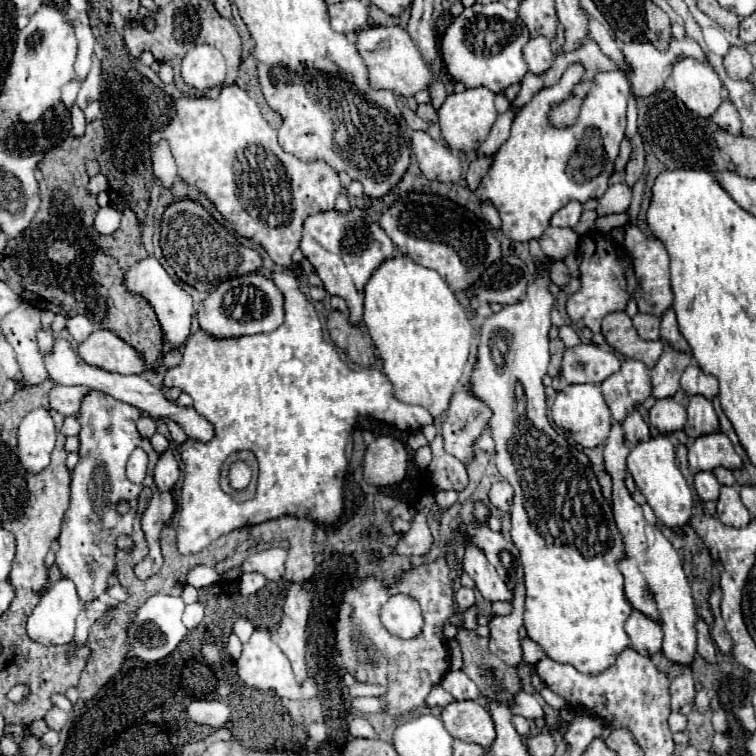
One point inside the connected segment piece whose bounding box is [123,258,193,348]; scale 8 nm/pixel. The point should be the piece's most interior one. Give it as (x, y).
(171, 303)

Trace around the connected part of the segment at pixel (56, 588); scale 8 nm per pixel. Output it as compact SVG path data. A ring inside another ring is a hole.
M61 578L55 584L49 584L41 602L27 620L27 634L31 640L51 646L51 644L69 644L75 632L77 614L83 610L83 604L77 598L75 584L67 578Z

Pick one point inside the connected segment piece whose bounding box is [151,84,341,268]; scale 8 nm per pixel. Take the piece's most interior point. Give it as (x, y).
(224, 147)

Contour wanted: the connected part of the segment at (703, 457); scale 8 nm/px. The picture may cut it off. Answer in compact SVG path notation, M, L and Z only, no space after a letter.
M723 432L703 434L689 446L689 466L693 470L713 470L717 466L735 470L741 468L741 458Z

